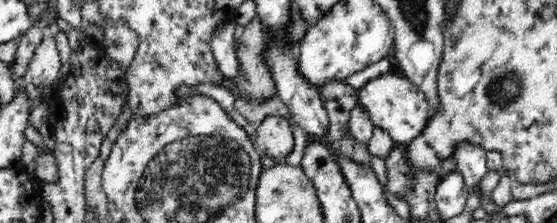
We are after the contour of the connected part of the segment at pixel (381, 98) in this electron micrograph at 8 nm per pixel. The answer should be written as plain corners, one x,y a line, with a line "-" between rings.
387,72
379,75
359,90
359,103
369,112
375,126
383,128
392,140
409,143
422,134
432,115
430,103
422,89
400,74

